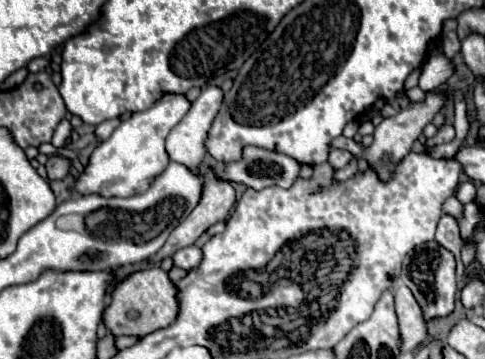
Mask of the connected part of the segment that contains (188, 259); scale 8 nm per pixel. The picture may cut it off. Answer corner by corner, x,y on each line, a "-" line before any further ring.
187,246
179,252
175,252
175,256
173,256
173,264
179,266
179,268
185,268
185,270
199,266
201,260
203,260
203,252
197,246

